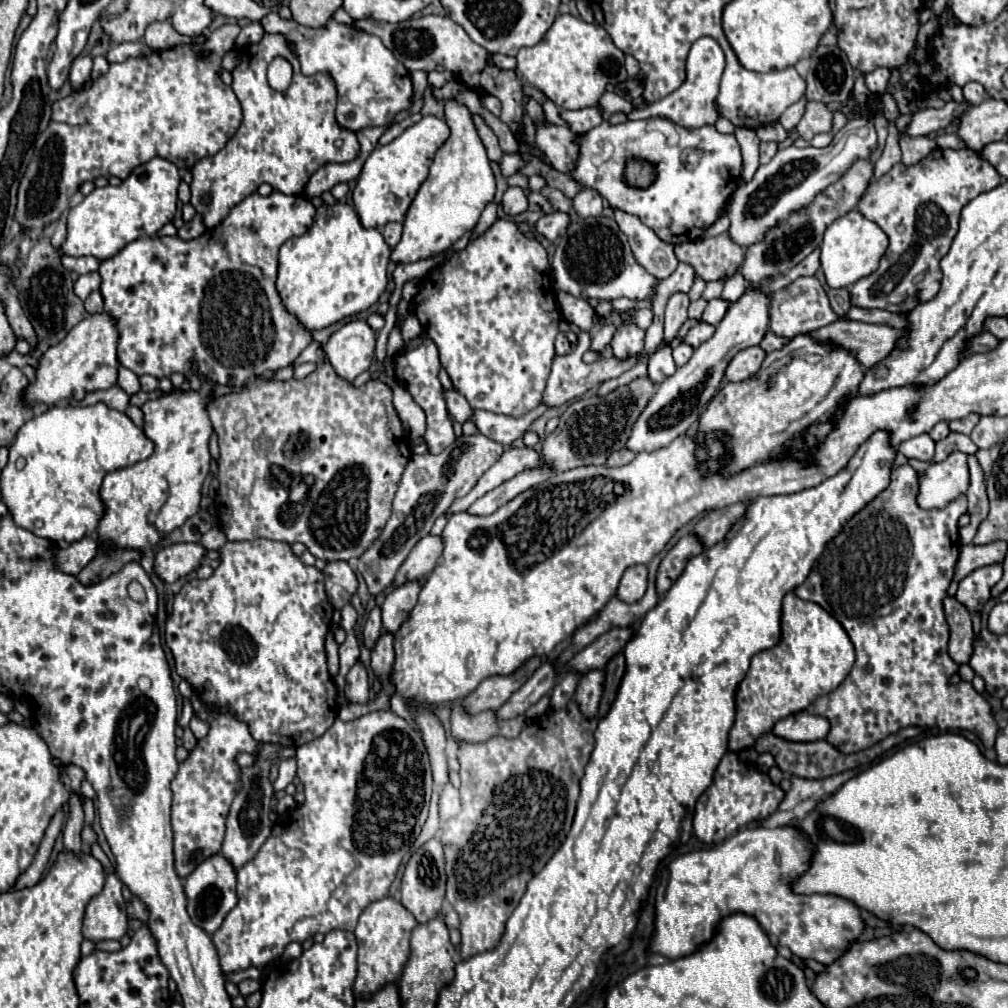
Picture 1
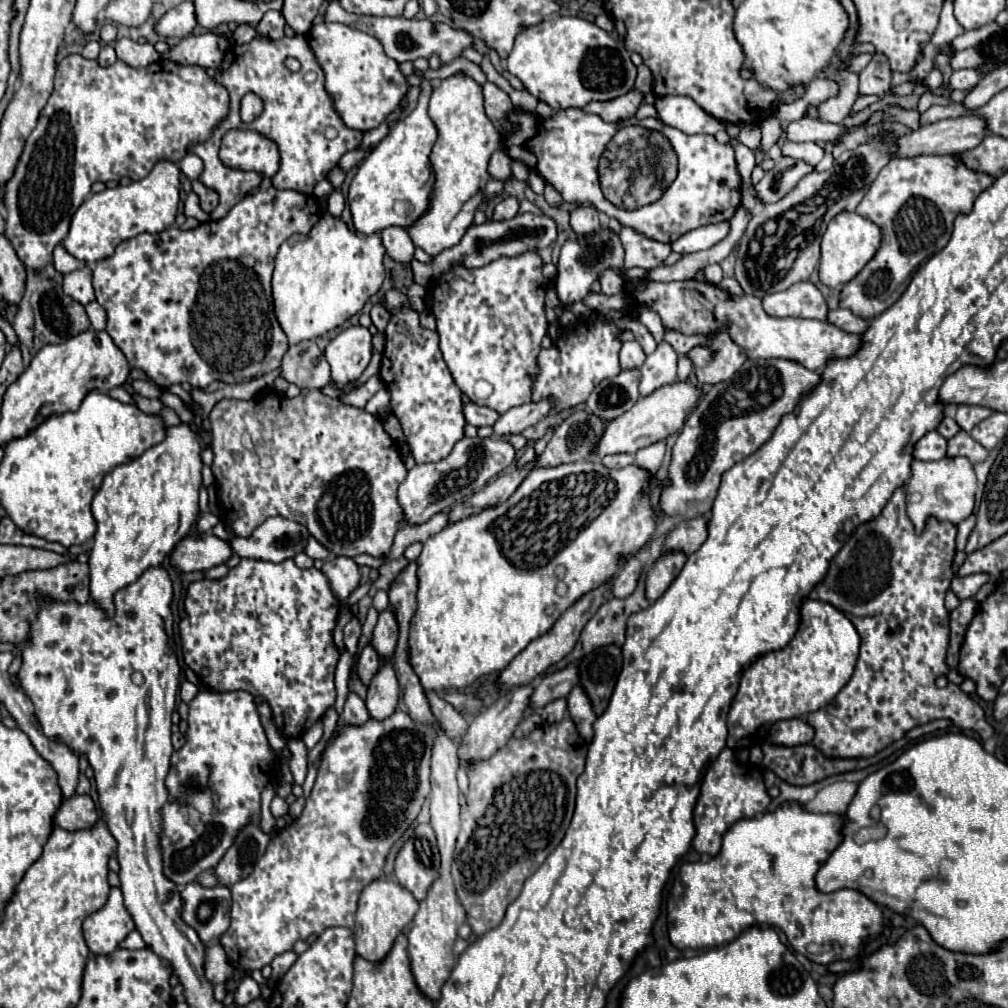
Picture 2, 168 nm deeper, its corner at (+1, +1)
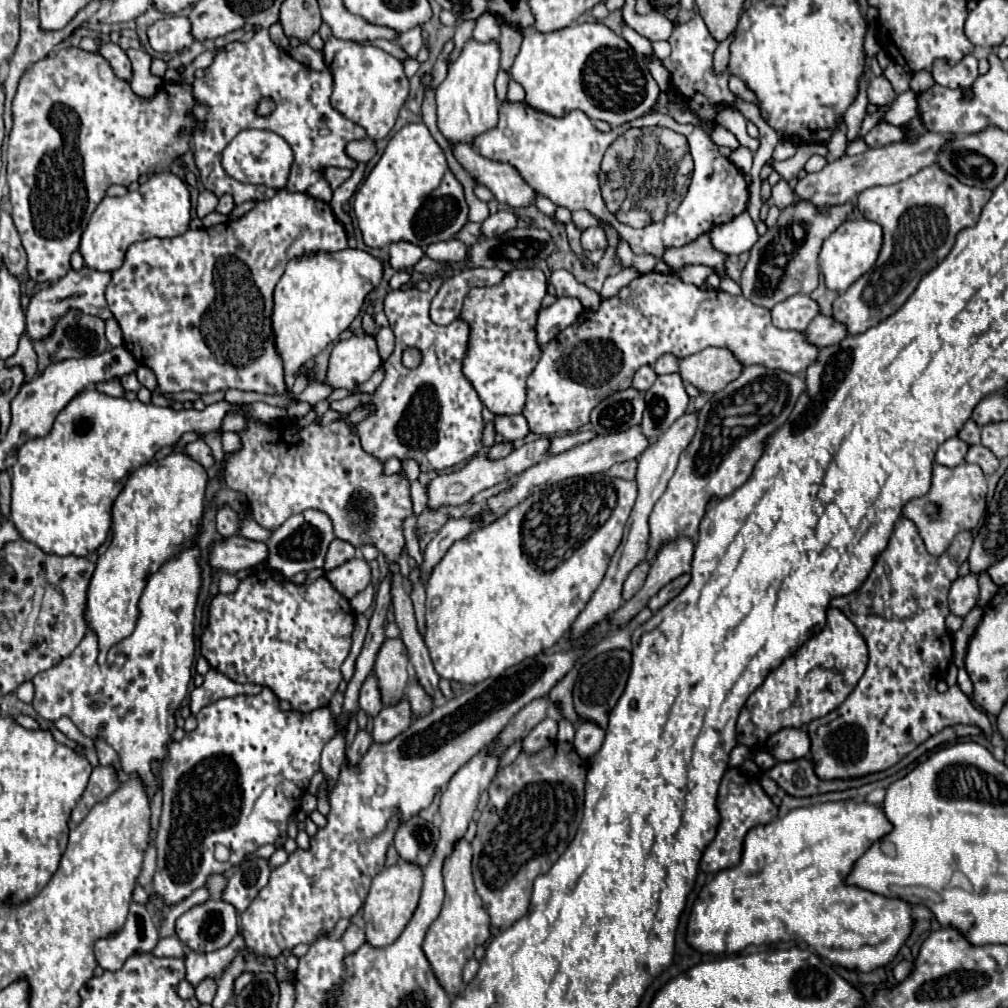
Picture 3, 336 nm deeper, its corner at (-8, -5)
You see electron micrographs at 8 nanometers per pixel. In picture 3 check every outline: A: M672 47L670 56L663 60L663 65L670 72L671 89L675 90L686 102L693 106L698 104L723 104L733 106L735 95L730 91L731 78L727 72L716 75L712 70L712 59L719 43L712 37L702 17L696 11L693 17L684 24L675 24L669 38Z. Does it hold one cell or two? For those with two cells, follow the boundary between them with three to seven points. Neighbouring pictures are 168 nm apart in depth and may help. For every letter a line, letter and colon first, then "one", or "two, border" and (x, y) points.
A: one

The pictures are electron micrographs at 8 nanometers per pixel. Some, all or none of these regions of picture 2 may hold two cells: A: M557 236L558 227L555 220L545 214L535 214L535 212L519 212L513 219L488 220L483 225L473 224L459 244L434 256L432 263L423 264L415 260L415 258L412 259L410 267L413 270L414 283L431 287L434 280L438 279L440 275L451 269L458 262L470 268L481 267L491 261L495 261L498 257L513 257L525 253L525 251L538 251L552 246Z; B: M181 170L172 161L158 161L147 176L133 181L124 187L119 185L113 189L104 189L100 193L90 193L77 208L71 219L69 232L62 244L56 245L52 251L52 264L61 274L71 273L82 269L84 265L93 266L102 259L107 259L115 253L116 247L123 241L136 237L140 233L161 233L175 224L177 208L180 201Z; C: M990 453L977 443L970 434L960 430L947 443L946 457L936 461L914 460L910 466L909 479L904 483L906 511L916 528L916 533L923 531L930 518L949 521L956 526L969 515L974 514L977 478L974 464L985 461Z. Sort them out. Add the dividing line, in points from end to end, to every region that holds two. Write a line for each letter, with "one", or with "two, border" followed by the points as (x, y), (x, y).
A: one
B: two, border (62, 244), (67, 251), (85, 264)
C: two, border (946, 457), (965, 456), (973, 464)

